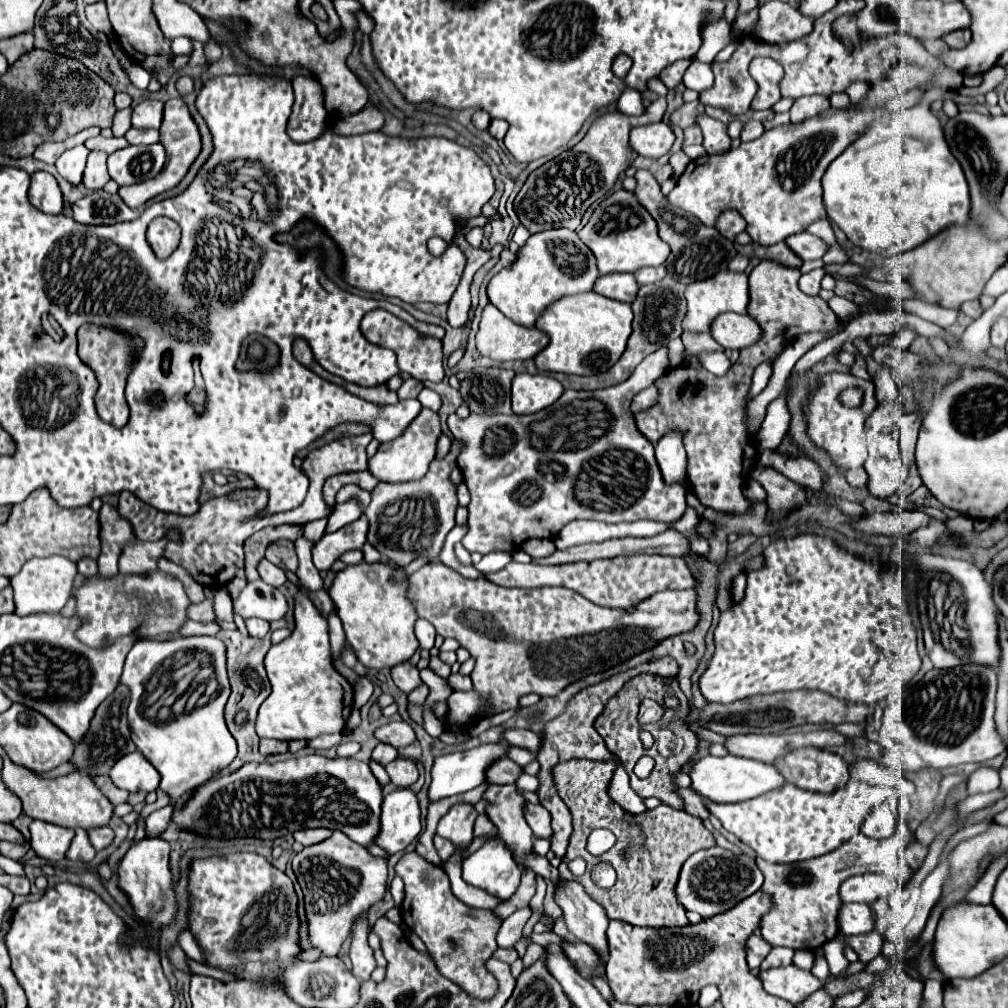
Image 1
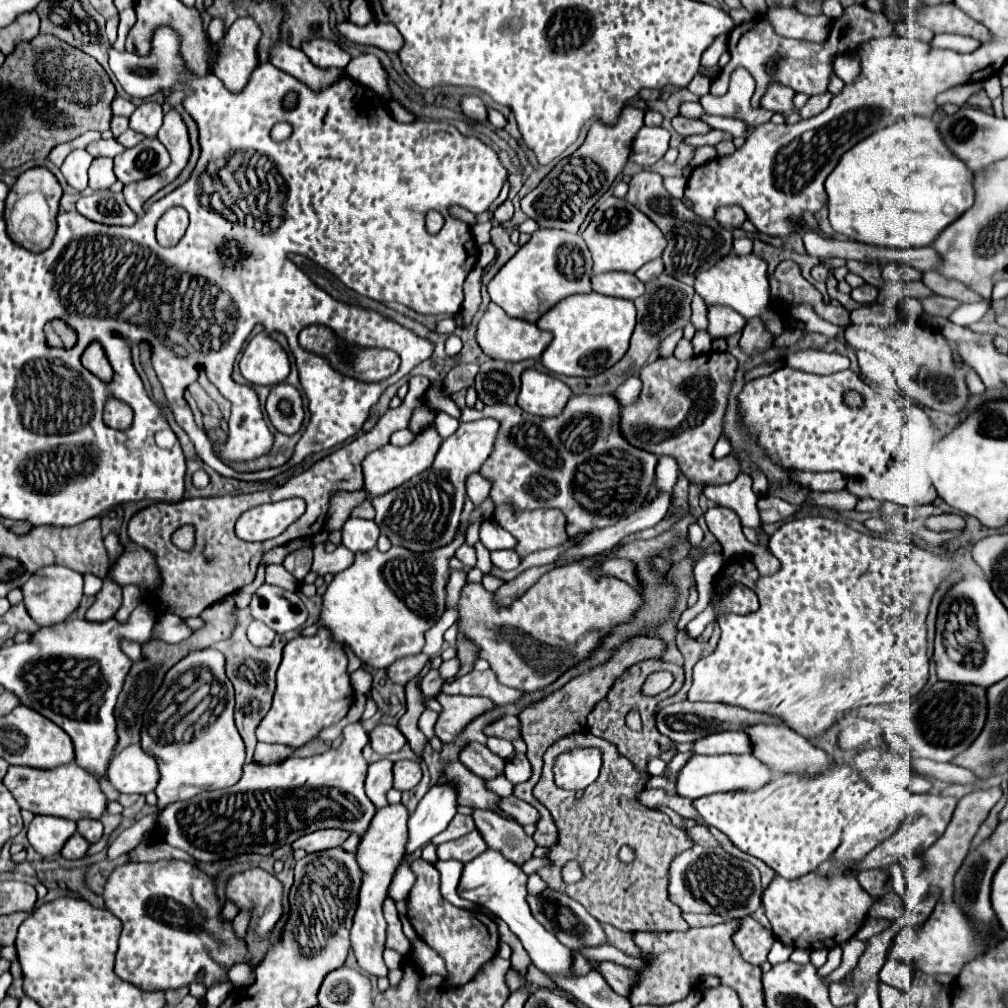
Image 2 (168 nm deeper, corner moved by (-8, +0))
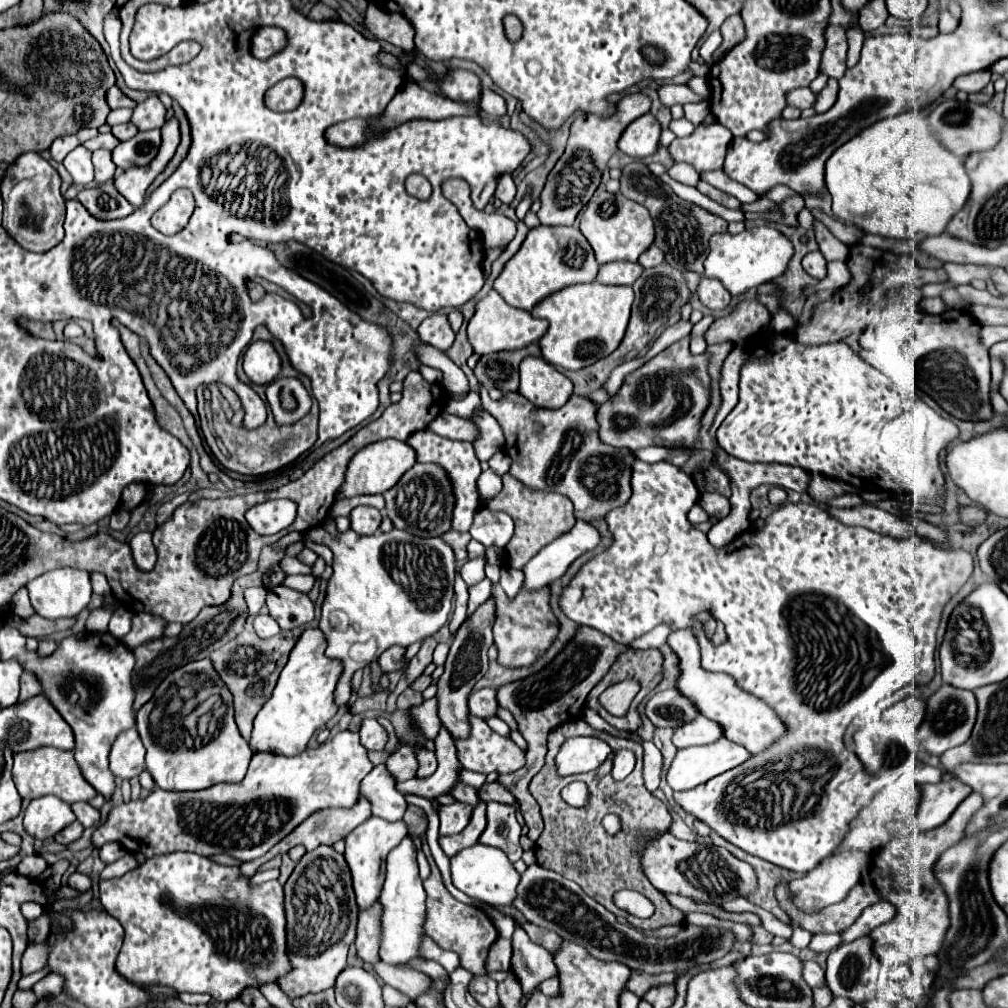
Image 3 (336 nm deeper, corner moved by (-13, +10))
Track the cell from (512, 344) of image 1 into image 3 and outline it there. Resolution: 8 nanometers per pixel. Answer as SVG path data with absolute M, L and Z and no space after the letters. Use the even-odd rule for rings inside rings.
M489 291L489 295L477 303L475 315L467 325L467 335L469 335L469 343L473 345L473 351L477 355L487 355L497 351L523 349L531 343L539 343L539 339L547 333L547 327L549 323L545 323L543 319L535 319L529 311L507 305L497 291Z

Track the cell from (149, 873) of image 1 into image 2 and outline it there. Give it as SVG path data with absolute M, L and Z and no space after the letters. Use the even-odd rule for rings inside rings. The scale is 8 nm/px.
M164 859L164 861L156 861L156 863L126 863L118 869L112 871L112 875L108 877L106 885L104 885L104 907L122 921L122 935L120 935L120 949L116 953L116 975L120 975L124 981L136 985L138 989L142 991L170 991L170 989L180 989L180 987L188 987L190 983L198 981L198 973L204 971L202 975L202 985L208 989L216 983L224 983L228 981L228 969L236 963L250 963L250 951L248 951L248 945L244 939L240 939L236 935L236 931L232 929L232 921L224 921L222 919L222 905L218 901L218 895L216 895L216 883L210 875L206 875L204 871L200 871L198 867L190 865L190 863L184 863L184 861L176 861L176 859Z

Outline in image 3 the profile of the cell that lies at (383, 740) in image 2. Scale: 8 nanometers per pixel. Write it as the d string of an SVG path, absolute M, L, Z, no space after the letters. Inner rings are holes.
M363 719L359 735L361 735L361 743L369 751L381 751L389 741L389 733L377 723L377 719Z

